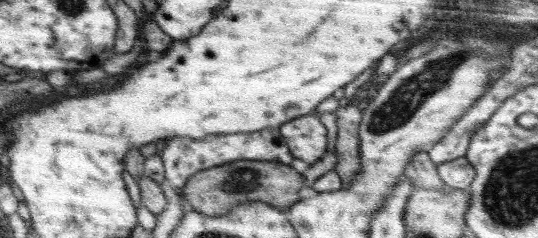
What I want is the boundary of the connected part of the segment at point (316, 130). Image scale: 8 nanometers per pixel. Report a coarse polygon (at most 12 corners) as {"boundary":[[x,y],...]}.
{"boundary":[[316,112],[278,129],[293,156],[309,166],[326,153]]}

